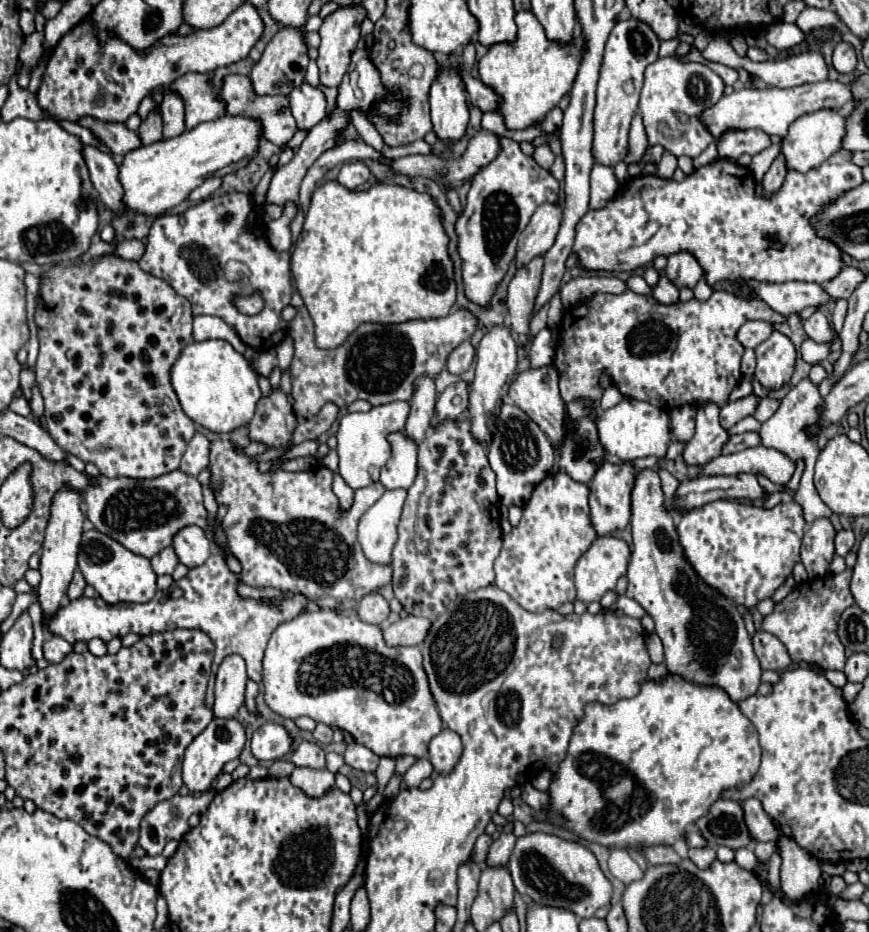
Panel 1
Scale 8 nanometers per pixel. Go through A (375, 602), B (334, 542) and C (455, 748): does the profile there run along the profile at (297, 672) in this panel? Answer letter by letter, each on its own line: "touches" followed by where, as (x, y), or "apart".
A: touches (364, 620)
B: touches (338, 609)
C: touches (431, 739)

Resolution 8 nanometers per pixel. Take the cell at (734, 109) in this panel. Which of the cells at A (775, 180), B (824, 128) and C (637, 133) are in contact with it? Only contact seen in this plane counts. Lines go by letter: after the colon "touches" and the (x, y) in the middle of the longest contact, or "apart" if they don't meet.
A: apart
B: touches (808, 114)
C: apart

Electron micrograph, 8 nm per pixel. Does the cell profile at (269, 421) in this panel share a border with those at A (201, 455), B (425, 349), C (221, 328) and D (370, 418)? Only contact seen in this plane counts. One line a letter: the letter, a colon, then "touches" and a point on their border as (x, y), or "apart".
A: apart
B: touches (292, 406)
C: apart
D: apart

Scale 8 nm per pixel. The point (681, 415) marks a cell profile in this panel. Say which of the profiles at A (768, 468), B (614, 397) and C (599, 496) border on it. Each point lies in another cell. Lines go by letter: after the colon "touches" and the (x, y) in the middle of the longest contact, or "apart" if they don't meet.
A: apart
B: apart
C: apart

